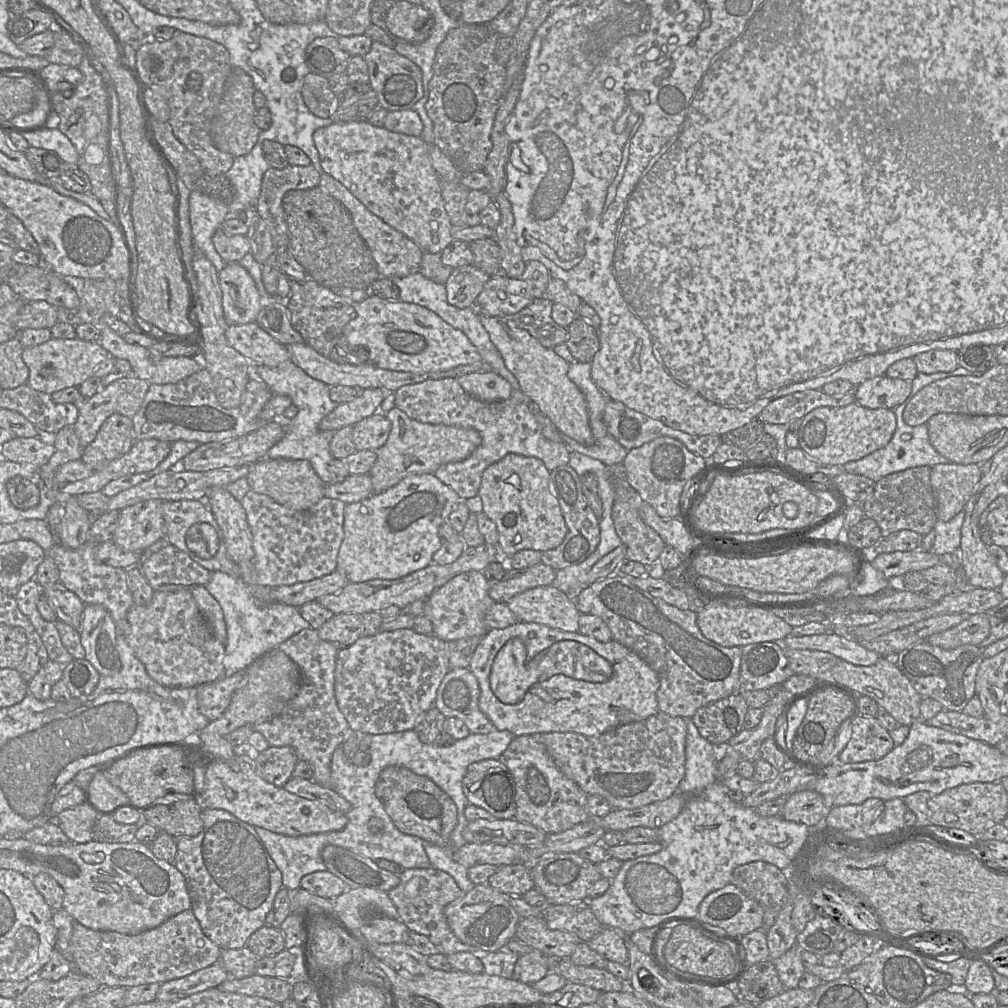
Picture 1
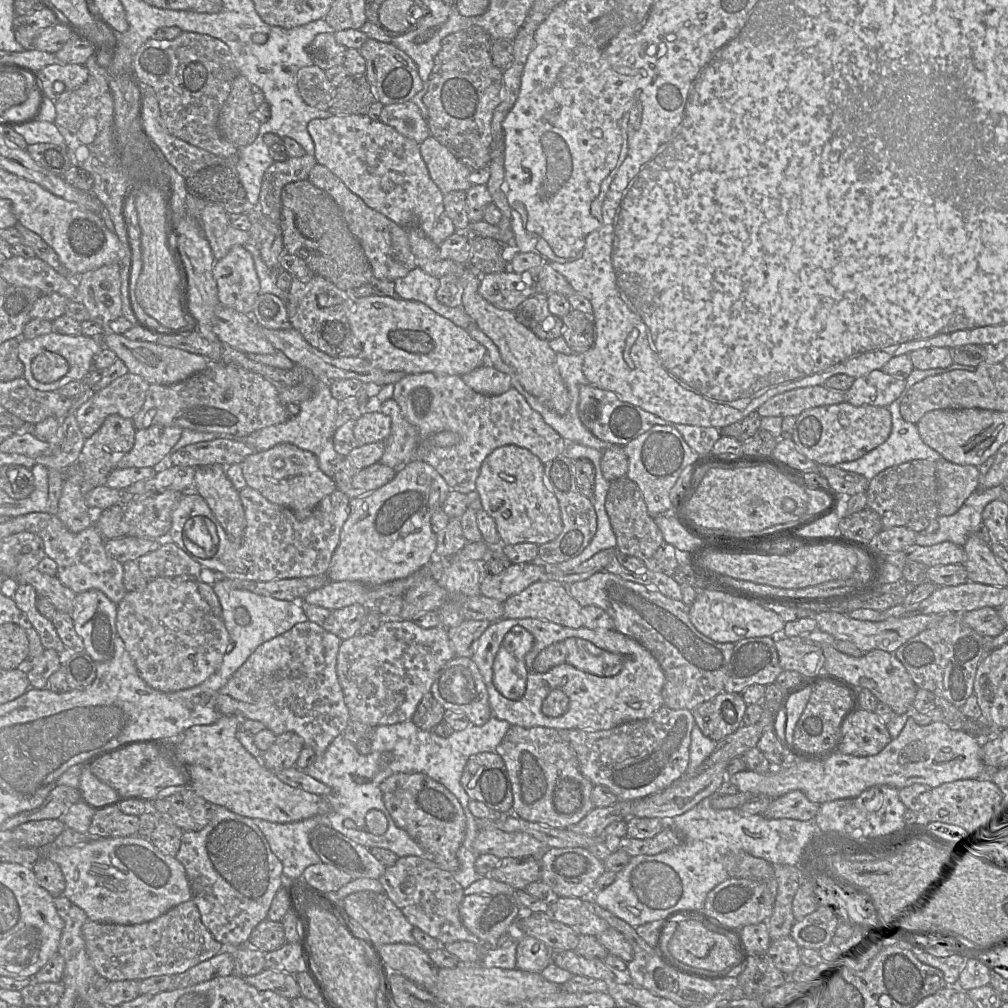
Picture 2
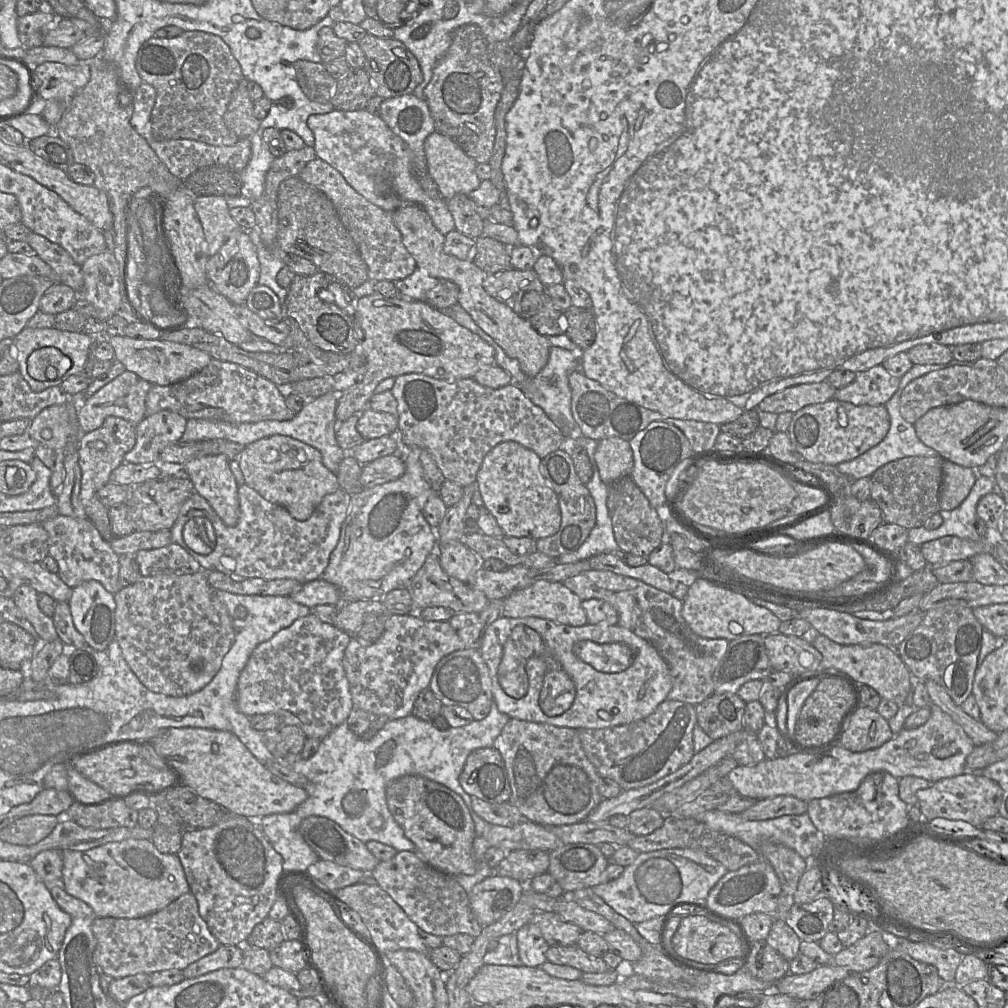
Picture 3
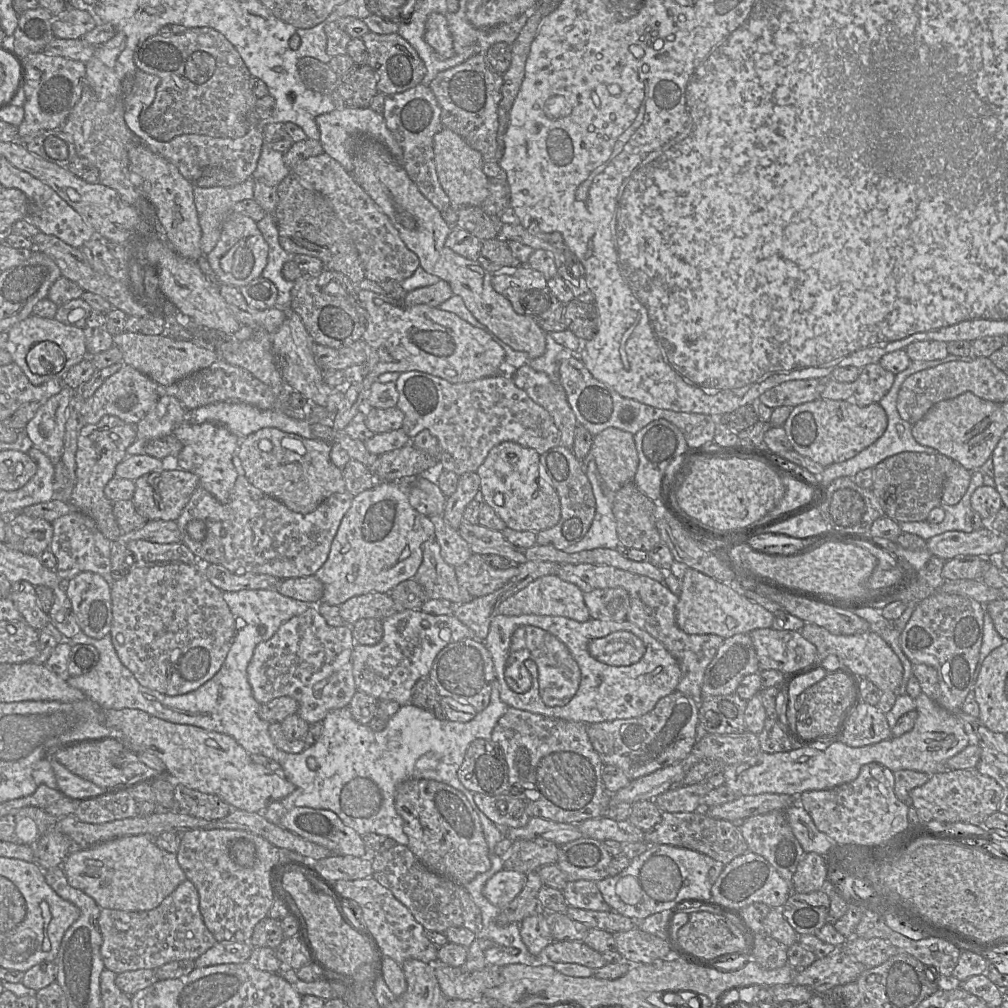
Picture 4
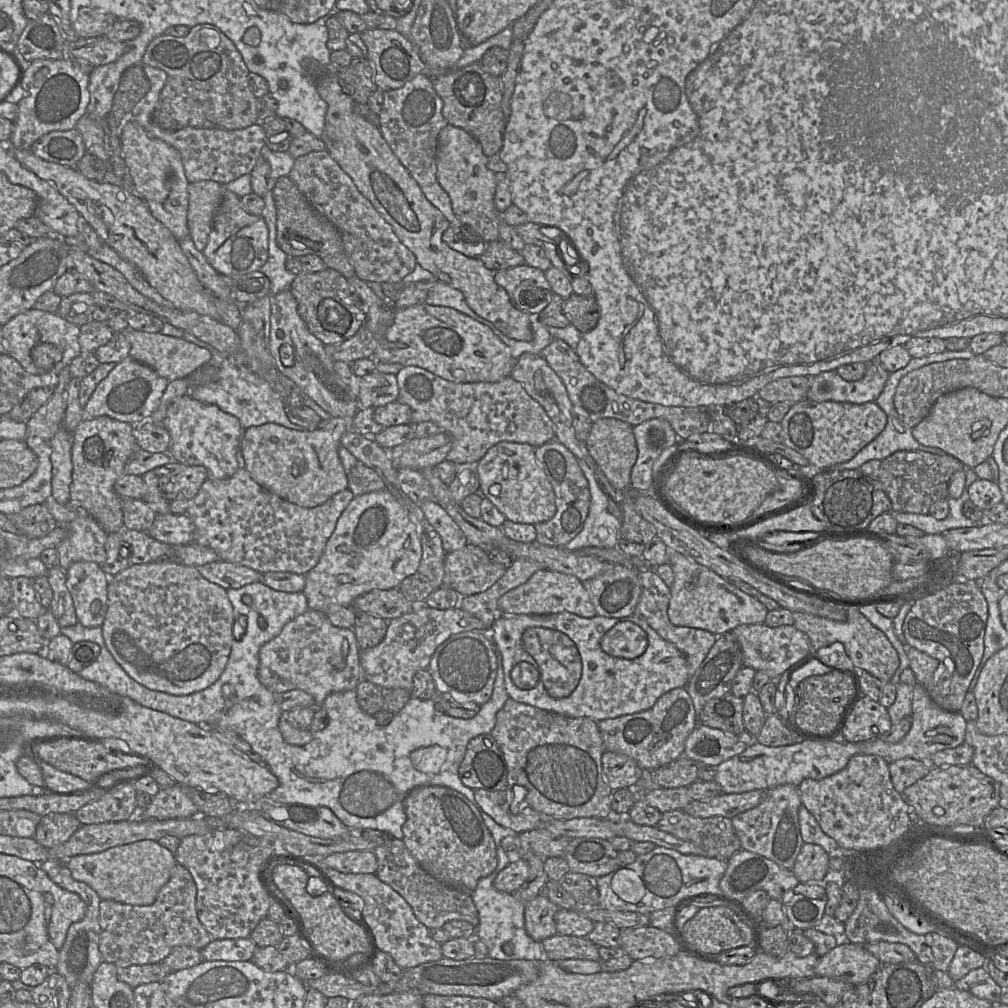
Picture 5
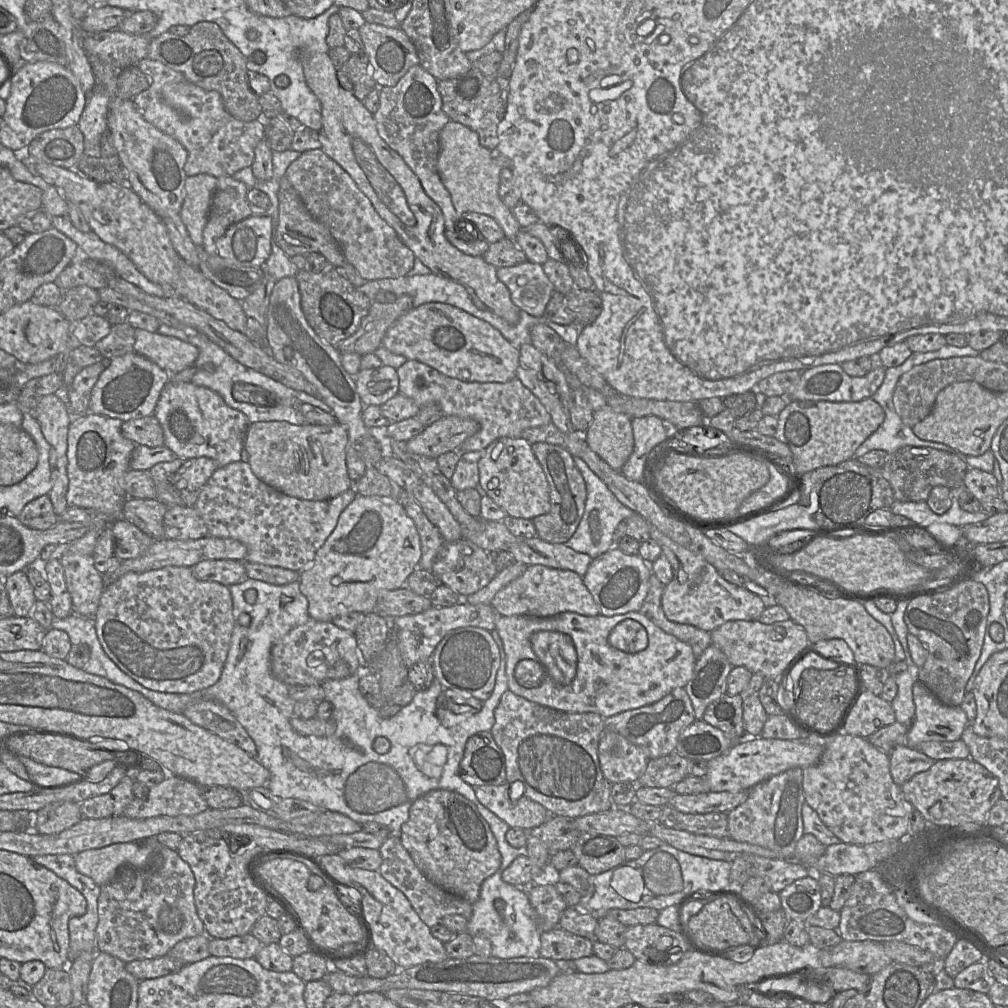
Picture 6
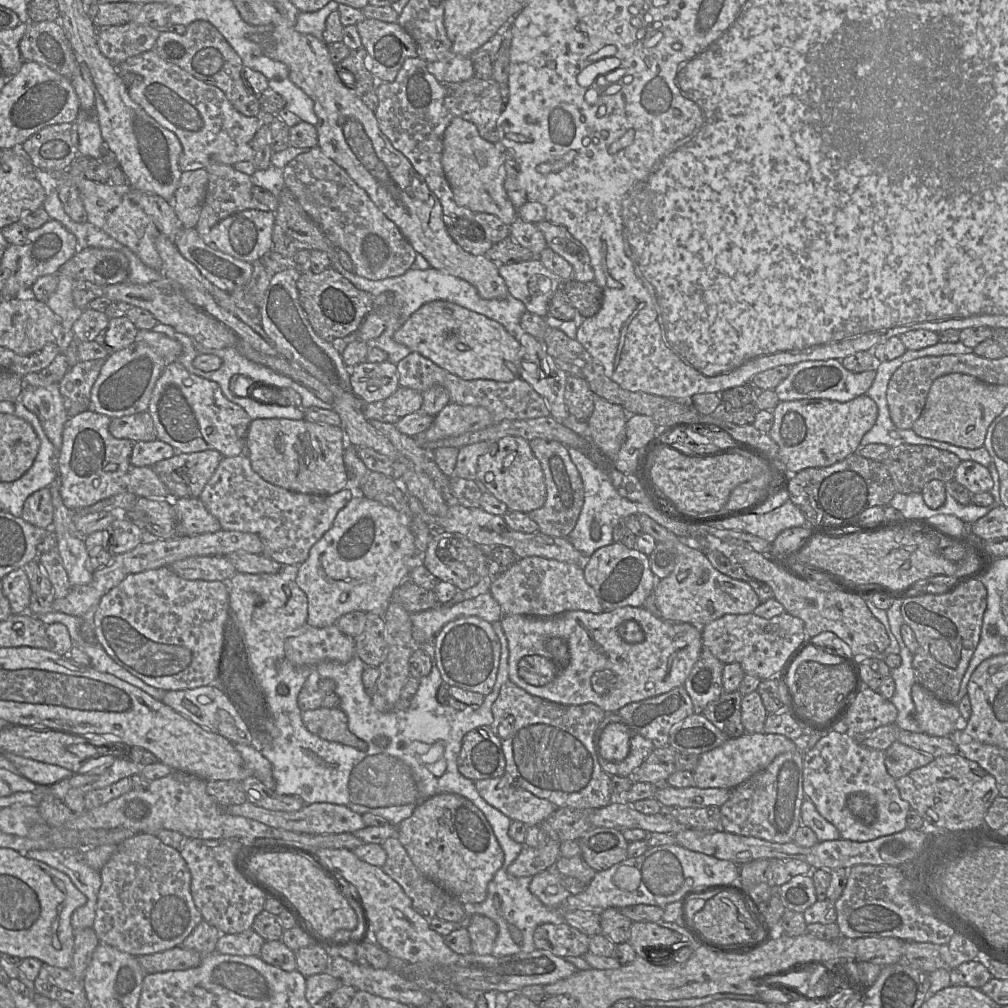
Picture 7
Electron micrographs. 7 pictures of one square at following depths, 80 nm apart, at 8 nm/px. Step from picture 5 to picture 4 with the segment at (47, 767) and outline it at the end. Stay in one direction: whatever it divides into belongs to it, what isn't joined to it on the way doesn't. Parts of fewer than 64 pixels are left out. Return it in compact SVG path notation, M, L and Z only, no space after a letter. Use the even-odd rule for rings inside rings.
M53 757L48 761L55 773L57 789L66 797L82 801L109 791L72 773Z

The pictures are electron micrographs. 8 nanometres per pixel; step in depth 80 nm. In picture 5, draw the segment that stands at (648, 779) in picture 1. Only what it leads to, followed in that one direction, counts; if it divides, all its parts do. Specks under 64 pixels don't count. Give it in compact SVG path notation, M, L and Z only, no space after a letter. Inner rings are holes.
M685 687L663 694L649 709L597 722L605 751L626 755L644 771L665 766L683 755L685 742L698 725L692 699Z

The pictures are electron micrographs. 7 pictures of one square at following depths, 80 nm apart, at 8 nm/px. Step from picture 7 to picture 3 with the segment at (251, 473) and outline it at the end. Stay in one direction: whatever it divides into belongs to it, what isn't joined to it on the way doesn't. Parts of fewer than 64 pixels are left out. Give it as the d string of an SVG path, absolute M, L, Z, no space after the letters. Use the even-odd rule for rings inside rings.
M243 484L238 486L239 520L235 526L230 527L224 524L205 498L194 492L182 505L170 533L173 543L184 548L205 572L216 570L236 579L293 579L305 583L322 577L339 541L341 526L350 509L351 496L340 487L326 495L307 520L298 521L284 507L269 502L247 484Z

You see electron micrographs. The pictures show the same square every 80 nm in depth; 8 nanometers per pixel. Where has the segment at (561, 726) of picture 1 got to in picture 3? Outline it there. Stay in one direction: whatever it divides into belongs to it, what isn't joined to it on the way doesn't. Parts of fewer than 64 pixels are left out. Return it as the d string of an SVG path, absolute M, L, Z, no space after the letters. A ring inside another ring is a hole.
M500 616L487 628L479 651L489 670L492 698L498 710L510 718L528 722L547 723L574 729L600 729L627 724L652 714L657 706L667 699L672 689L670 669L656 648L647 640L620 625L587 623L583 626L569 626L539 617L509 618Z

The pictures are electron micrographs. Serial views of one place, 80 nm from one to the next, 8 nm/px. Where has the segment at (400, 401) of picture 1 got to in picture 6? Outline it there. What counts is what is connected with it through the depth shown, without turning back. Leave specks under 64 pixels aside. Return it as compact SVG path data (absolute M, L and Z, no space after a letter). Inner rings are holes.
M407 360L397 369L397 373L399 393L415 401L420 408L435 403L443 416L472 418L480 424L478 432L458 448L460 454L484 451L498 439L521 438L526 429L552 422L544 405L516 377L506 383L463 382L416 360Z

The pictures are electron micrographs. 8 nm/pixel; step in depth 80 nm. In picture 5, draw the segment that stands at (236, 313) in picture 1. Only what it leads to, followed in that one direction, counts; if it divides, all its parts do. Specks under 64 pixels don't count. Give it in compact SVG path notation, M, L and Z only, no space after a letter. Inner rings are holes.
M224 189L207 245L202 253L220 275L243 275L260 271L268 259L267 224L262 215L253 215L244 210L241 197Z

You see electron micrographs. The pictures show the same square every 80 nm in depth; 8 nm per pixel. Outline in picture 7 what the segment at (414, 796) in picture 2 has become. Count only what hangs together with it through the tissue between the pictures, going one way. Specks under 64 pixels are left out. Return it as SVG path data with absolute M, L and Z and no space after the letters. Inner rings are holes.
M440 793L422 802L414 810L413 814L409 818L403 820L400 823L398 826L397 837L421 874L439 885L462 904L474 904L483 902L487 897L487 887L489 882L504 863L504 852L486 816L472 801L459 794Z

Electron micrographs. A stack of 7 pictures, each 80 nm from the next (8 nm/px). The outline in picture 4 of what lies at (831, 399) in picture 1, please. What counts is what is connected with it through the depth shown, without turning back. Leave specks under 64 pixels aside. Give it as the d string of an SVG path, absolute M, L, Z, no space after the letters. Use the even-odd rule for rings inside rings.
M790 380L764 392L759 401L771 409L780 406L796 407L820 398L821 392L821 380Z

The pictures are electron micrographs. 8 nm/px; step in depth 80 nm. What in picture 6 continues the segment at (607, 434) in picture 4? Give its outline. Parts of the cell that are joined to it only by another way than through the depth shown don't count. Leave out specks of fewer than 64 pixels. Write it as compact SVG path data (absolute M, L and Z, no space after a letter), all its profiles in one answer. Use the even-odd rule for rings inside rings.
M603 407L594 412L591 424L582 433L589 447L616 471L621 471L634 448L631 420L629 416L616 412L611 407Z

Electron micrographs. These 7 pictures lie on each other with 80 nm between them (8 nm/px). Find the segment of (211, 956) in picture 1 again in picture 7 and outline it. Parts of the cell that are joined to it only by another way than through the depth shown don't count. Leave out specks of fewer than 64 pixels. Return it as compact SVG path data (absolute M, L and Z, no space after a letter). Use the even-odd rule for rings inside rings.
M137 833L134 836L123 840L117 845L116 851L100 870L101 886L98 892L95 920L93 929L99 939L99 942L111 945L120 951L127 952L133 956L141 956L165 951L179 946L194 928L203 920L201 912L194 904L191 894L191 874L189 868L182 858L180 851L168 845L165 845L156 835Z

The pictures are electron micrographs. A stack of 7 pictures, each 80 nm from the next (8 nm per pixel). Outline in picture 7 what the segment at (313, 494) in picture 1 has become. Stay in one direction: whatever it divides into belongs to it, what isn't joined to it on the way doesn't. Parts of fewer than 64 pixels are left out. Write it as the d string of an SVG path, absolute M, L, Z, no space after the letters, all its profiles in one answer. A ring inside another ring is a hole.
M284 418L252 420L246 438L252 469L265 481L286 490L332 495L349 486L344 463L347 445L341 427Z

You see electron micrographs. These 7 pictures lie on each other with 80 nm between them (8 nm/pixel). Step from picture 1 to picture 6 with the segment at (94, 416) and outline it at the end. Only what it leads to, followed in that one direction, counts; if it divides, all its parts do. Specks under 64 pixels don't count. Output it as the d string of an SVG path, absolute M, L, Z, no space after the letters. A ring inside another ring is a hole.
M134 351L112 358L91 390L89 412L127 421L154 415L160 394L170 374Z

